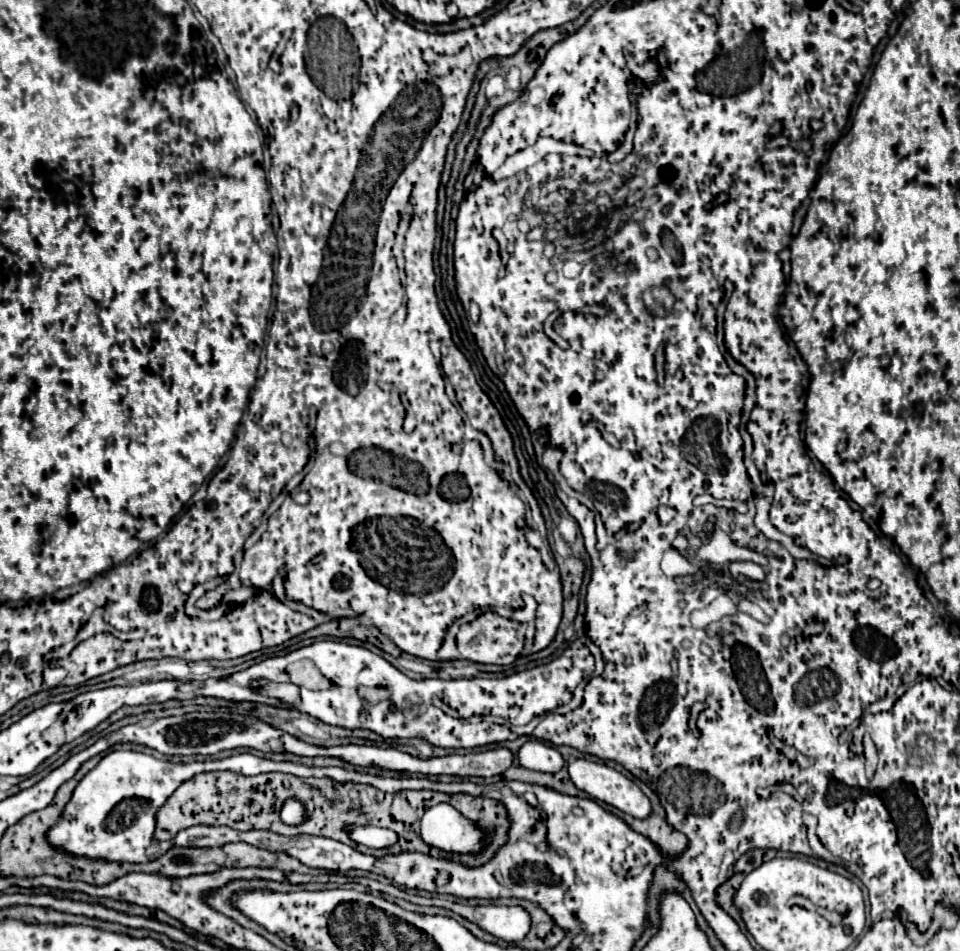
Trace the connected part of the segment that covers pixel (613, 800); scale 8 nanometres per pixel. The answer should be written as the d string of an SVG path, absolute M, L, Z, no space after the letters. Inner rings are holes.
M576 759L576 763L568 765L568 771L574 785L586 791L592 799L604 801L638 819L650 815L648 797L640 791L634 781L624 777L616 769L596 761Z

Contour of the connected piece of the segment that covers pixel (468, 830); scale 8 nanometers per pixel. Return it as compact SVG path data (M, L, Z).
M448 803L430 807L422 817L420 829L424 843L444 853L476 855L486 845L486 833Z

